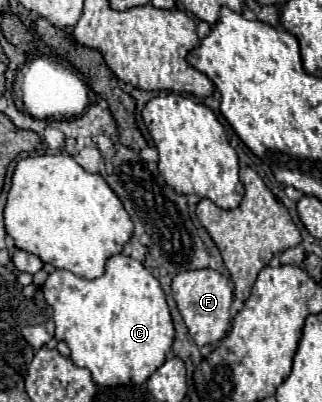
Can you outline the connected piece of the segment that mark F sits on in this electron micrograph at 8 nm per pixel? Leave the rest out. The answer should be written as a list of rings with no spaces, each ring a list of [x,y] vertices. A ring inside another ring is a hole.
[[[210,268],[180,272],[172,280],[172,296],[174,296],[174,300],[178,304],[178,310],[180,310],[184,322],[188,326],[190,336],[194,338],[194,342],[198,346],[218,344],[226,336],[226,332],[228,332],[230,324],[232,324],[230,304],[234,300],[232,286],[230,286],[226,276],[222,276],[220,272],[210,270]]]

